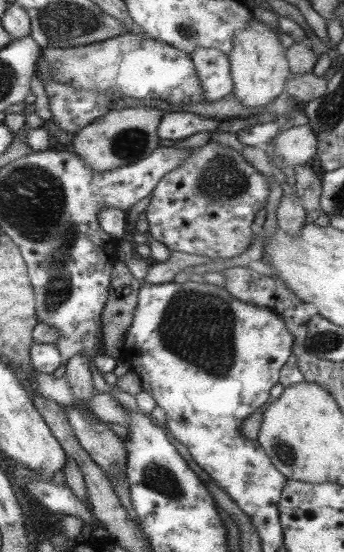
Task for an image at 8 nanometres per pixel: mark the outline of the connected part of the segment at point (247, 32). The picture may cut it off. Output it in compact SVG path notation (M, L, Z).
M252 16L247 27L236 31L229 53L229 73L233 84L233 95L246 108L258 108L274 100L285 88L289 74L285 48L272 29Z

